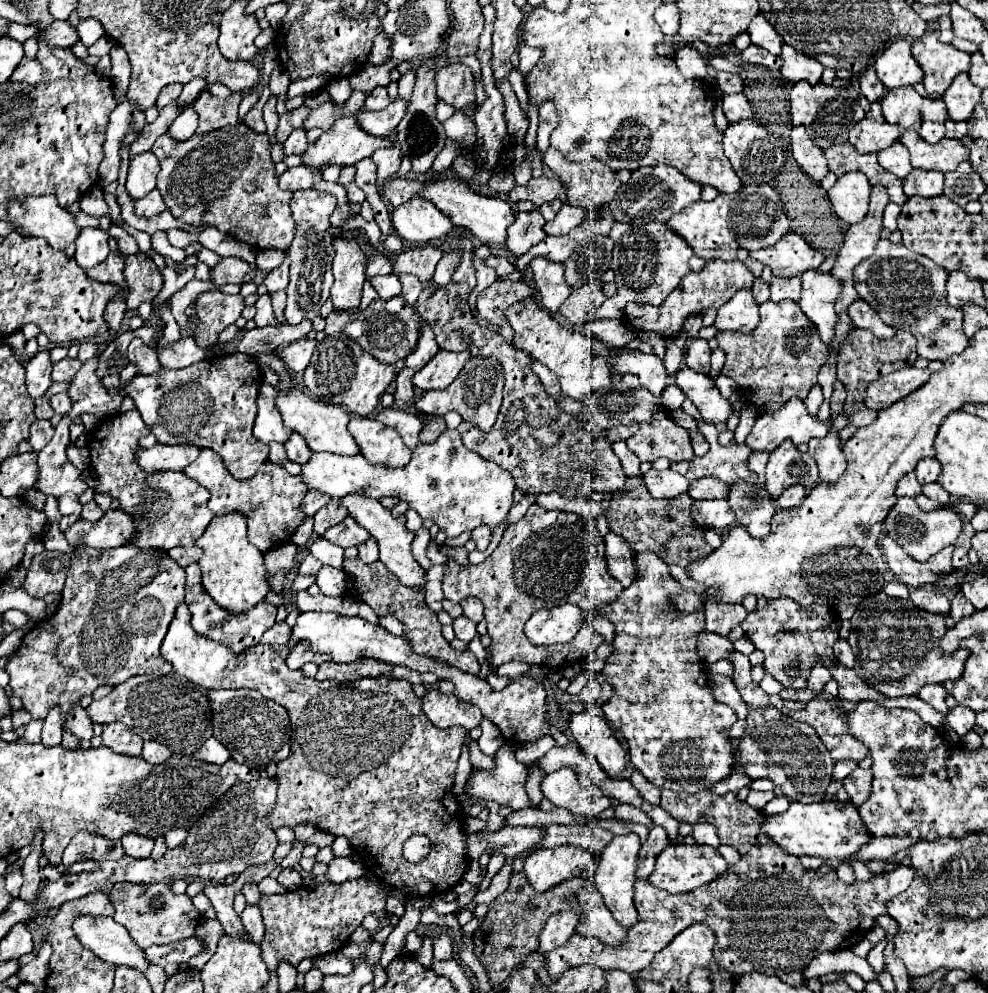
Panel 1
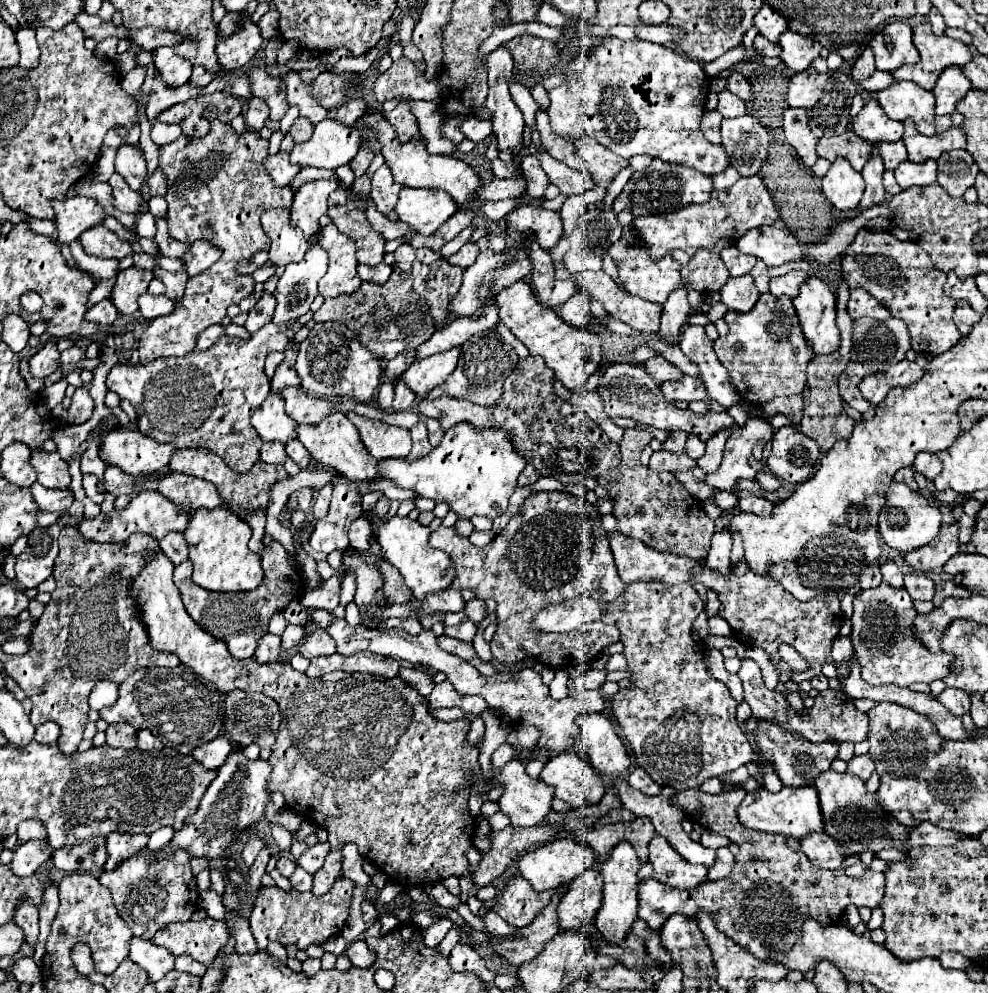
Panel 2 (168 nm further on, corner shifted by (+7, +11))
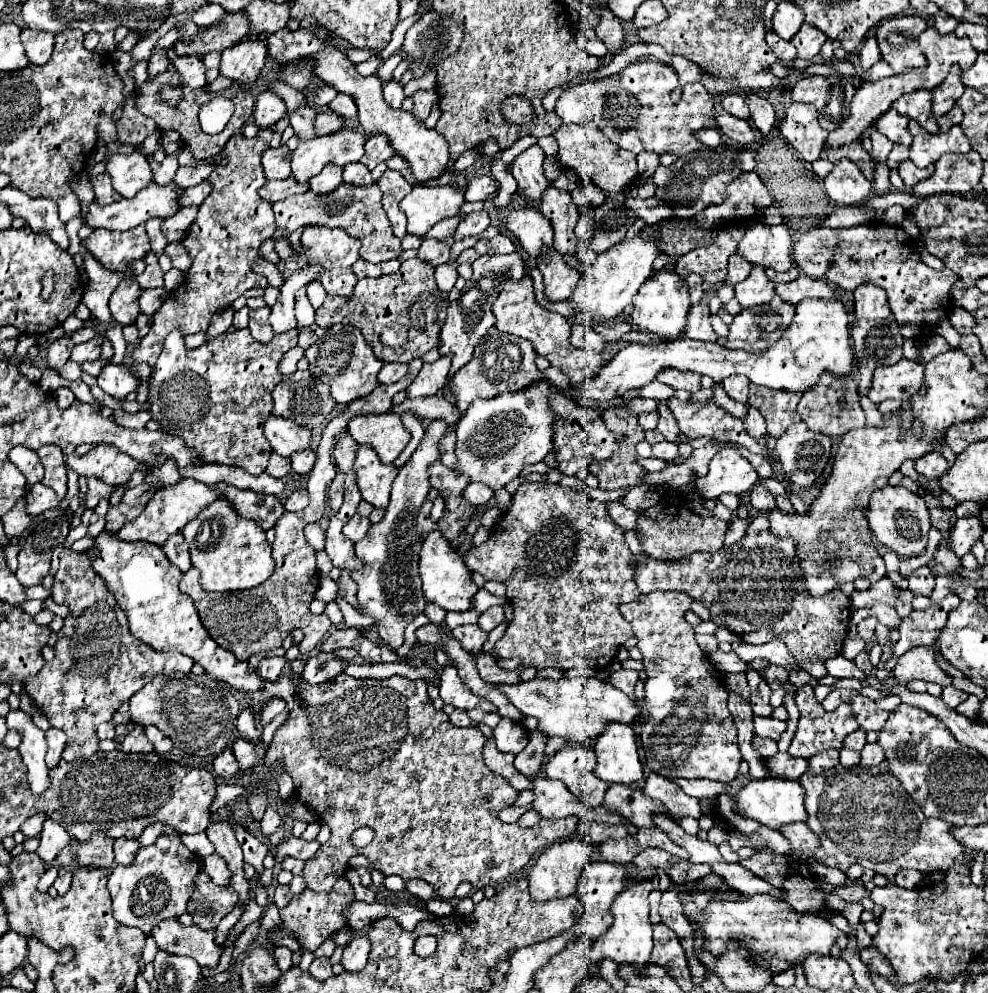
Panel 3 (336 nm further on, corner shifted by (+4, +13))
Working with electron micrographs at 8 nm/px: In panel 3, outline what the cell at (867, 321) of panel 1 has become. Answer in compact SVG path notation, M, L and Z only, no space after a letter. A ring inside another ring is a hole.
M871 283L859 285L855 289L855 317L867 317L867 319L891 317L891 309L889 309L885 291Z

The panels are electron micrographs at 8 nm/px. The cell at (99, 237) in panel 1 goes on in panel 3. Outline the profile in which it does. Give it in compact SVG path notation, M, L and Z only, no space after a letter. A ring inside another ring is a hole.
M139 225L127 231L95 229L91 237L85 239L85 249L105 269L113 273L123 273L123 277L127 279L133 277L131 263L137 259L145 259L151 245L145 225Z

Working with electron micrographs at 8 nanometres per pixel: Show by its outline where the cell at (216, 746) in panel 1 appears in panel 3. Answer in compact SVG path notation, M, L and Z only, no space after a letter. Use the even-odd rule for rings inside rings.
M231 749L227 751L221 751L219 755L215 755L215 761L213 761L213 771L219 775L219 777L225 777L225 779L235 779L239 777L239 763L235 761L235 755Z

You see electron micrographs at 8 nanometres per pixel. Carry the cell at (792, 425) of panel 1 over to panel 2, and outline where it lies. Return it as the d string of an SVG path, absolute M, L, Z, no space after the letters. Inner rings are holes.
M750 417L744 427L738 427L728 437L722 465L718 467L718 471L714 471L706 477L706 483L716 489L730 491L732 485L736 483L736 479L754 479L758 475L758 471L748 461L752 455L752 449L758 443L770 445L772 437L774 437L774 427L768 419Z

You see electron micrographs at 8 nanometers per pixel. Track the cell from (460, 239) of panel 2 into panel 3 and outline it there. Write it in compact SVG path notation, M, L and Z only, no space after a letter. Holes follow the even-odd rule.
M477 211L477 213L469 213L457 227L455 231L455 241L469 237L469 235L481 235L485 229L489 227L489 215L487 211Z

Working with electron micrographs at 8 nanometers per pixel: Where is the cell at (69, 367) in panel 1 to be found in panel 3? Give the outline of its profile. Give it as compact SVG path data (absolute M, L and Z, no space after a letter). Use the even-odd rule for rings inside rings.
M97 335L95 339L91 339L87 343L75 345L73 347L73 353L71 353L71 359L77 361L77 363L97 361L101 357L101 345L103 345L103 341L105 341L105 335Z

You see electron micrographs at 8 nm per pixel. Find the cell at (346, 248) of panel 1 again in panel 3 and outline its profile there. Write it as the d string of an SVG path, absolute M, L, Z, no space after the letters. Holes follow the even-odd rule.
M305 227L299 241L301 241L301 245L307 249L307 253L301 255L299 259L297 259L297 255L295 255L293 259L287 259L287 261L281 259L281 261L277 263L277 269L279 269L281 275L283 275L283 281L289 279L289 275L297 273L297 271L299 271L301 267L305 267L307 263L309 263L309 265L319 265L323 271L321 271L321 275L319 275L317 281L325 287L325 291L327 291L329 295L343 295L343 297L349 297L349 295L353 293L355 283L357 283L357 277L353 275L351 267L353 267L353 263L359 259L359 247L361 247L361 243L359 243L355 237L347 235L343 229L331 229L331 227Z

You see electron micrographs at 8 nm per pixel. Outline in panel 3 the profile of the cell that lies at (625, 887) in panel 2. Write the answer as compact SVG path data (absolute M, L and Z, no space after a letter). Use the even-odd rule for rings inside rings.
M639 881L635 883L635 887L627 887L623 893L619 893L615 897L615 903L611 905L613 911L613 925L609 927L609 931L599 937L591 951L587 953L587 961L589 965L599 965L603 959L611 959L613 963L617 963L619 967L623 965L631 965L635 969L645 969L651 961L651 949L653 949L653 923L649 921L649 893L653 889L651 881Z

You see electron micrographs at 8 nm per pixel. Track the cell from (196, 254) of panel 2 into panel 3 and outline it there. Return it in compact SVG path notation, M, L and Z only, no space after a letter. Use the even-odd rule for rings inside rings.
M169 243L165 251L167 251L167 255L171 257L173 267L177 267L177 269L181 269L181 271L187 271L187 269L191 267L191 257L187 255L183 243Z

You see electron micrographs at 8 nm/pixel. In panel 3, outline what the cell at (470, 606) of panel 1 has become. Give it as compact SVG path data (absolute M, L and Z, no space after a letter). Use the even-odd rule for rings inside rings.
M491 607L491 609L487 609L481 617L479 617L479 627L483 629L483 631L493 631L499 623L503 623L503 619L505 619L505 613L503 613L503 609L501 607Z

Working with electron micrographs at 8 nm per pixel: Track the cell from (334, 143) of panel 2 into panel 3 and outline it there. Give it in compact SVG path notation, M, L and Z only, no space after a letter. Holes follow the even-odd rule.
M345 129L337 131L335 135L301 141L299 147L293 151L293 177L299 183L307 183L311 177L319 175L329 163L345 167L347 163L359 161L367 139L369 137L359 131Z

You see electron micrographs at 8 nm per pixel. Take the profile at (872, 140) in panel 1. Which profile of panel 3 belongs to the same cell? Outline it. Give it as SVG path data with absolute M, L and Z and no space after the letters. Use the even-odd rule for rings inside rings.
M891 109L883 117L879 117L877 131L883 133L893 143L901 143L901 145L909 147L911 141L913 141L913 137L911 137L911 133L907 129L907 123L909 123L909 117L903 117L895 109Z

